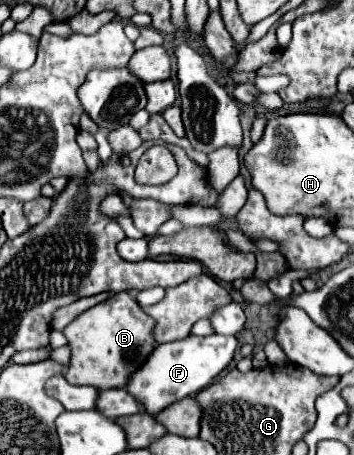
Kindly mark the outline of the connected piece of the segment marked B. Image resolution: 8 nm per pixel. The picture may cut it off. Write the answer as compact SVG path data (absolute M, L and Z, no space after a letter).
M131 293L111 295L107 301L87 309L63 333L73 351L65 379L73 385L91 385L97 389L125 387L129 377L149 359L155 349L155 319L149 317Z

